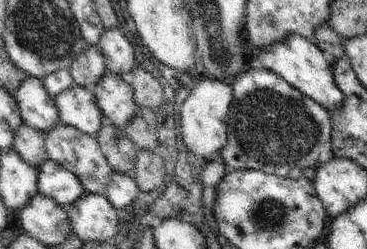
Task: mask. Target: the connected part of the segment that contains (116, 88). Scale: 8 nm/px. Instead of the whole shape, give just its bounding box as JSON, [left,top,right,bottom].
[94,72,137,130]

